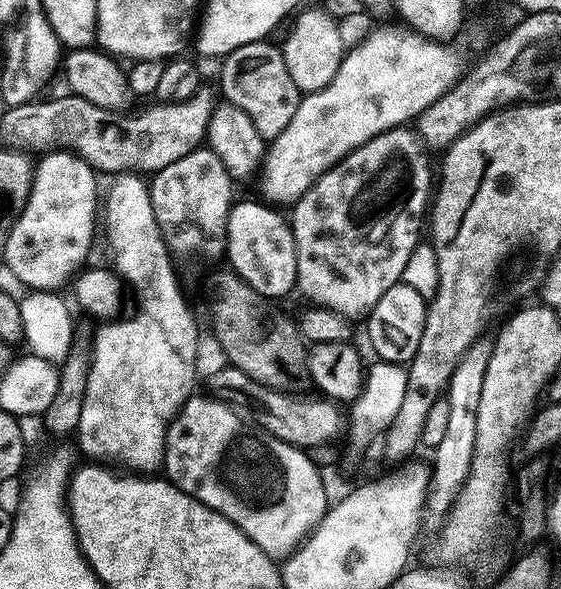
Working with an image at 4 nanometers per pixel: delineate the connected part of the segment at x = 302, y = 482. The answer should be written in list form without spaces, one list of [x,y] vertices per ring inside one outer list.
[[[296,450],[288,452],[288,473],[282,476],[284,493],[281,496],[280,493],[273,495],[271,504],[263,504],[260,508],[240,504],[240,500],[233,498],[232,492],[228,492],[228,488],[214,486],[210,482],[204,484],[204,490],[198,490],[195,497],[207,504],[215,515],[222,516],[231,524],[235,524],[266,555],[273,558],[279,558],[279,556],[287,558],[300,548],[322,522],[324,515],[321,514],[320,508],[327,511],[330,507],[329,493],[320,496],[320,487],[324,484],[316,484],[316,475],[321,472],[321,469],[312,472],[312,468],[308,468],[311,461],[313,461],[313,457],[307,451],[300,456],[296,456]]]

